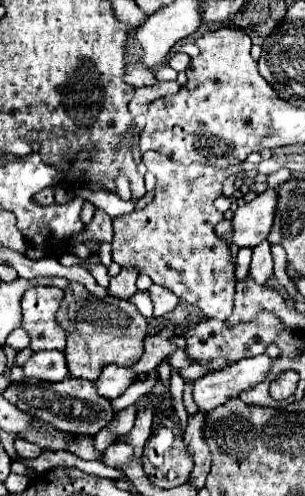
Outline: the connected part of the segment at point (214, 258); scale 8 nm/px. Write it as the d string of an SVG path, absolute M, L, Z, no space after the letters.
M144 153L142 161L150 173L156 175L156 197L144 209L136 209L130 215L114 219L114 243L112 257L116 263L136 265L140 273L146 273L154 283L170 289L182 301L198 305L206 317L228 319L234 301L234 265L230 263L230 249L214 233L214 225L222 221L222 213L214 207L214 199L222 195L222 183L236 169L212 169L208 165L180 165L160 153Z

